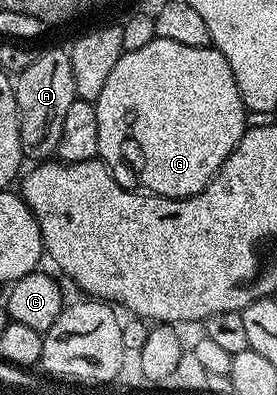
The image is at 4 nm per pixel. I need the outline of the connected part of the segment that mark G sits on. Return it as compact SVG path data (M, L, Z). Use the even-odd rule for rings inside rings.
M156 37L146 47L138 47L138 51L124 52L114 63L114 71L106 78L102 86L102 95L94 103L98 115L98 154L105 162L120 161L125 157L136 168L140 181L149 194L158 197L193 197L198 195L214 179L214 175L224 166L226 159L236 150L236 144L244 137L246 128L246 110L244 100L240 98L238 83L234 79L234 71L230 71L230 63L215 47L186 47L186 43L174 43L174 39Z

